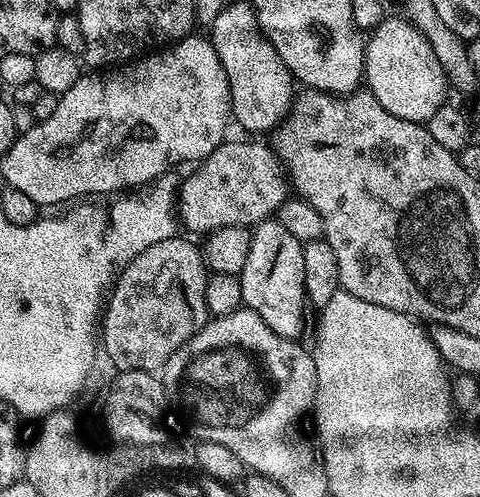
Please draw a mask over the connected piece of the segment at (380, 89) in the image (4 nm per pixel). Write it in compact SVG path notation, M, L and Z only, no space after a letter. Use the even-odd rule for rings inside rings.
M386 16L368 35L363 82L391 116L422 124L428 123L429 118L446 105L445 93L451 85L443 64L439 64L435 52L431 52L431 44L427 44L427 36L416 30L404 16Z

